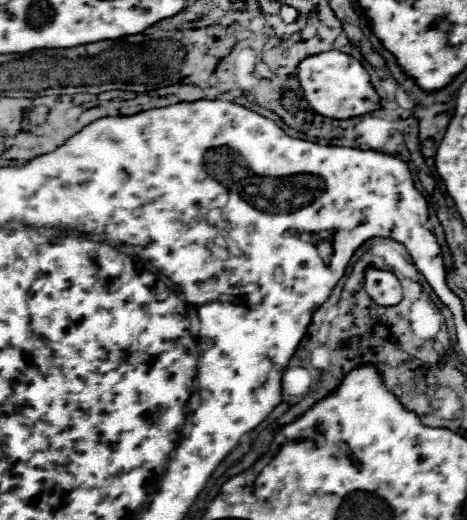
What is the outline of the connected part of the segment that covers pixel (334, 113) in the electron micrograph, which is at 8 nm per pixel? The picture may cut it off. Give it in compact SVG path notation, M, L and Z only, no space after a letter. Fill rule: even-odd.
M326 51L318 55L310 55L298 63L298 83L304 91L304 99L308 105L330 119L350 119L364 113L372 113L380 107L380 97L370 85L370 75L362 67L360 61L342 53L342 51Z

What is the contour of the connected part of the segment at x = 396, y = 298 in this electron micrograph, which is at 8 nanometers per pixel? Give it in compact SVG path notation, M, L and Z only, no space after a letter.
M368 269L364 279L364 289L370 295L370 299L382 307L398 305L402 301L402 285L390 271Z

